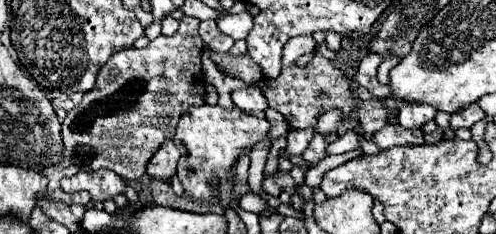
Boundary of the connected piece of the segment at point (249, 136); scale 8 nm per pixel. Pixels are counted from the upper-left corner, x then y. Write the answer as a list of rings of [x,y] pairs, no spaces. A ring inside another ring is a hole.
[[[207,103],[191,107],[189,113],[179,119],[177,133],[173,137],[173,143],[181,151],[177,177],[185,189],[185,195],[189,195],[193,201],[209,203],[217,195],[213,179],[217,179],[219,183],[223,179],[229,179],[239,157],[249,153],[259,141],[265,141],[267,131],[269,123],[263,117],[259,119],[245,115],[237,107],[229,111],[221,109],[219,105],[207,105]]]

